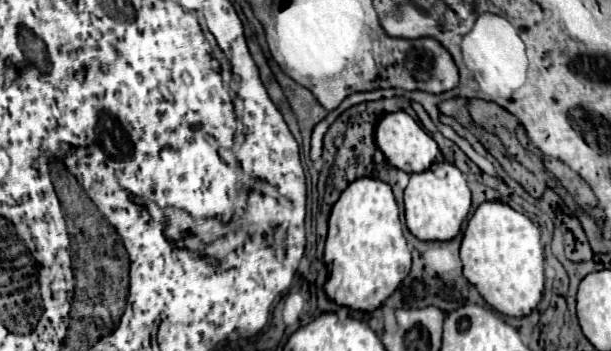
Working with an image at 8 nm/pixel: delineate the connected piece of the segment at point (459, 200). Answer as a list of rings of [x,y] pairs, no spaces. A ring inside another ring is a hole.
[[[435,162],[427,172],[411,174],[405,188],[405,224],[419,240],[451,240],[471,208],[471,190],[457,166]]]

